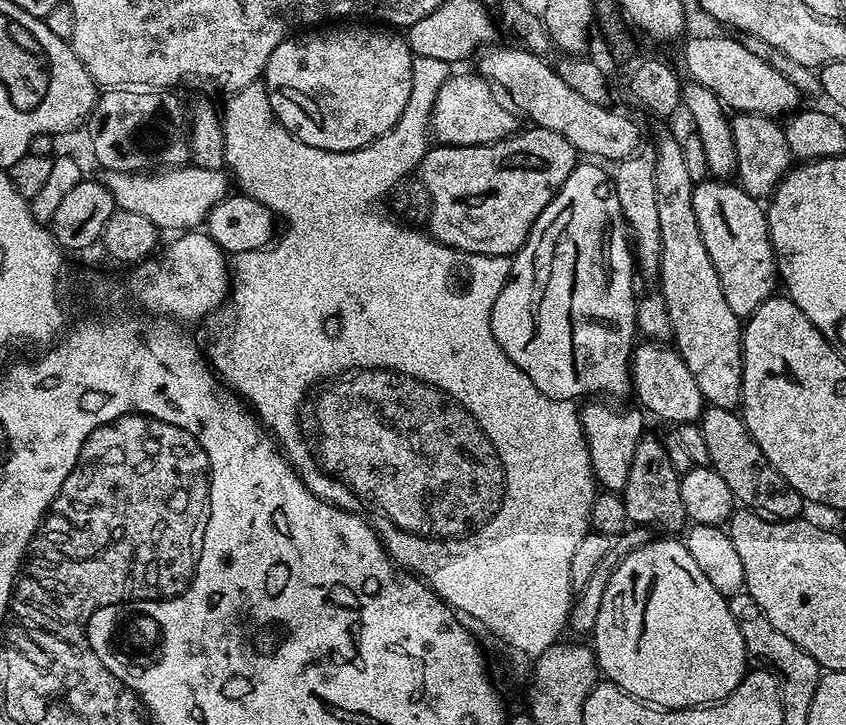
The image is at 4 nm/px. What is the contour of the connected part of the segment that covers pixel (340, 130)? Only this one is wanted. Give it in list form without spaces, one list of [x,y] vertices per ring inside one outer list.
[[[368,26],[372,28],[340,28],[337,32],[316,32],[320,30],[304,30],[304,33],[293,34],[270,54],[270,58],[264,67],[263,82],[268,91],[268,101],[272,107],[272,113],[276,115],[280,125],[292,136],[298,137],[306,146],[314,146],[331,152],[353,152],[370,142],[374,142],[386,130],[390,130],[402,118],[402,110],[406,110],[406,101],[410,99],[410,82],[412,81],[413,54],[408,48],[408,41],[399,31],[385,30],[380,26]]]

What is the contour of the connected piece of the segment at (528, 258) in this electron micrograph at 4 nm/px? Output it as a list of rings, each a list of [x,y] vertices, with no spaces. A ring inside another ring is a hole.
[[[577,163],[560,193],[538,214],[526,242],[515,253],[512,275],[504,283],[490,314],[494,338],[510,362],[519,366],[542,394],[555,400],[576,402],[579,396],[603,394],[613,398],[630,392],[632,349],[638,336],[638,296],[632,293],[634,252],[613,181],[608,172],[592,164],[595,163]]]

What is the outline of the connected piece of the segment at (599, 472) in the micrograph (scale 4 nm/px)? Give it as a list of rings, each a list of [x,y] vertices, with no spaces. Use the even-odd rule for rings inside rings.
[[[592,398],[585,408],[579,409],[580,425],[584,428],[584,440],[588,443],[588,457],[592,463],[592,475],[605,492],[623,493],[626,478],[630,478],[630,462],[634,462],[634,450],[646,435],[646,416],[639,407],[611,408],[604,398]]]

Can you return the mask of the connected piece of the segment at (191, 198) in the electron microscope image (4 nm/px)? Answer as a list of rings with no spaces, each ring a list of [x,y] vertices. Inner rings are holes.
[[[181,166],[150,172],[105,171],[103,175],[102,182],[110,190],[117,209],[142,214],[156,228],[171,234],[199,229],[207,221],[210,210],[230,192],[229,173],[218,168]]]

